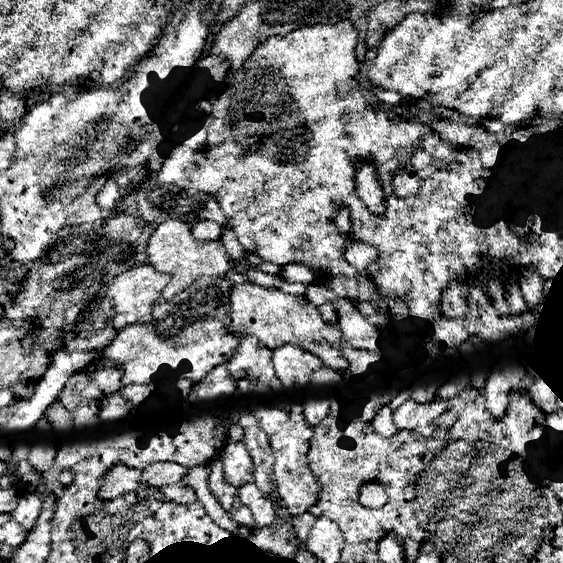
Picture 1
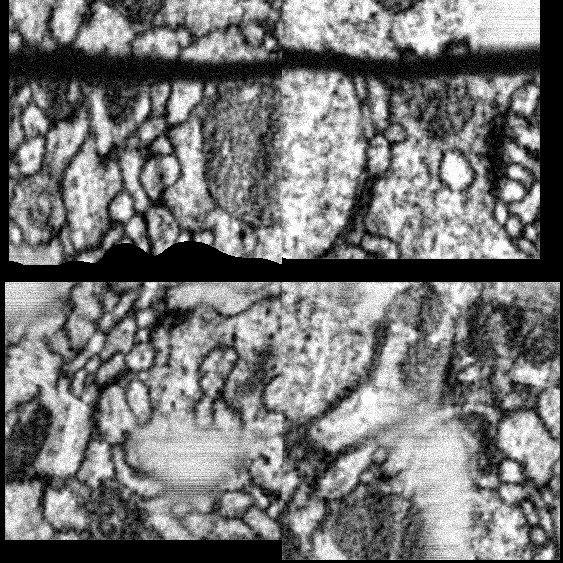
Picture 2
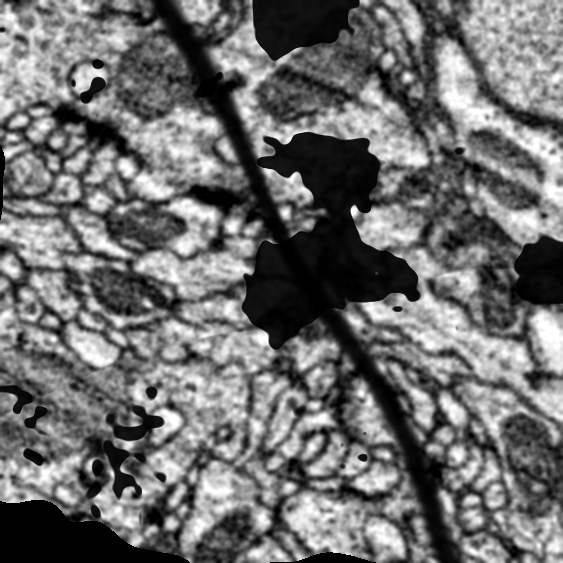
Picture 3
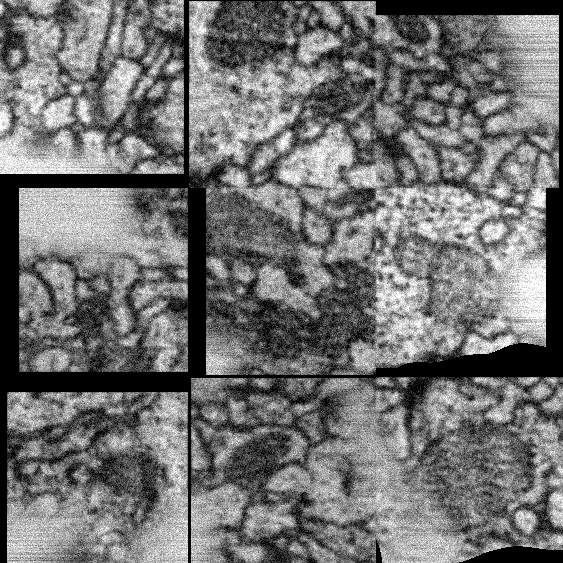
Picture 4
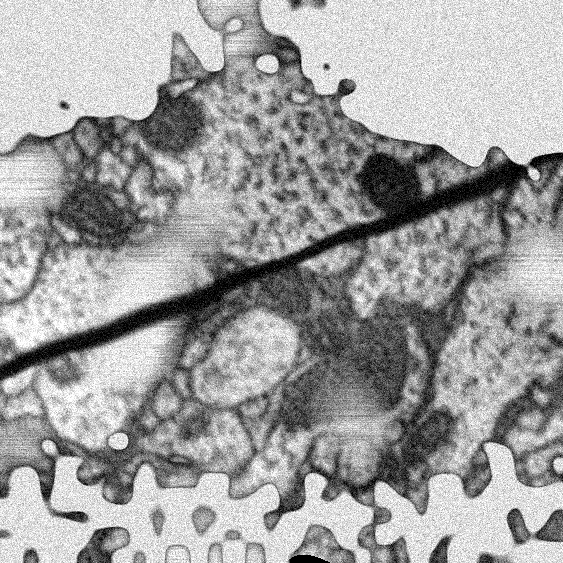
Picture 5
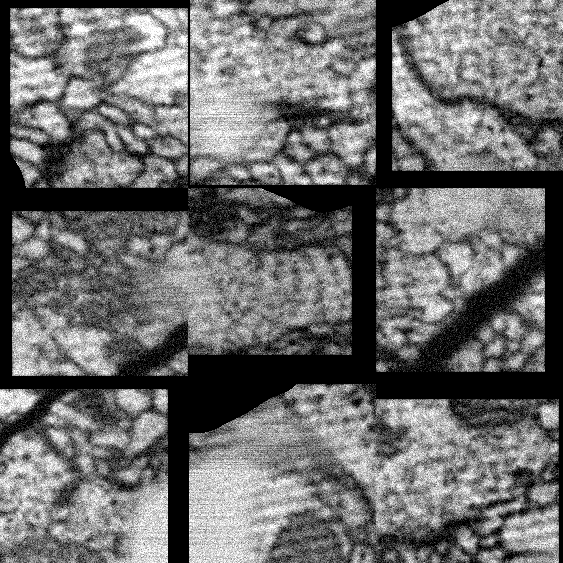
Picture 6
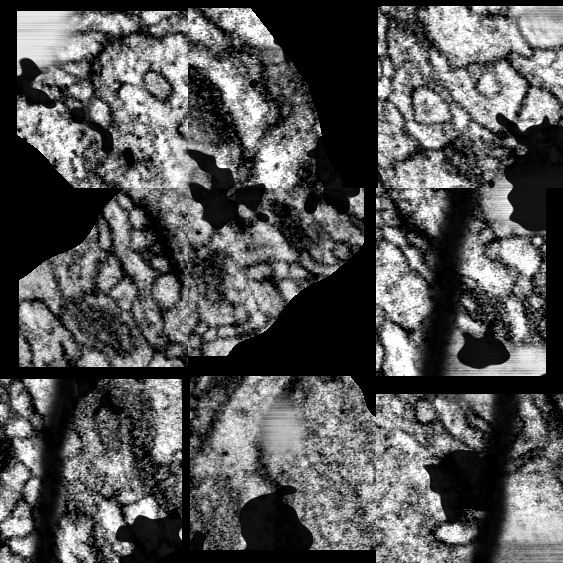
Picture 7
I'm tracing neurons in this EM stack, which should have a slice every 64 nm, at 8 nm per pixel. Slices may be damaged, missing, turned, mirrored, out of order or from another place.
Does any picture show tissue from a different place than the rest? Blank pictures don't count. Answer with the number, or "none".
5

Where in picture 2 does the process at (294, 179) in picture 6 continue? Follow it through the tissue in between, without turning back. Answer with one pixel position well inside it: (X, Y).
(34, 123)

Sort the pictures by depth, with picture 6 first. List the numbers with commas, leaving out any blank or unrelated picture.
6, 4, 7, 1, 2, 3

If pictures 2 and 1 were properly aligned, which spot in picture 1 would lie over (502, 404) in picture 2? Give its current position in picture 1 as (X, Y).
(135, 230)

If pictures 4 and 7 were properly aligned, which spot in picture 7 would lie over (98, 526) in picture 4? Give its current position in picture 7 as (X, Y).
(410, 500)

